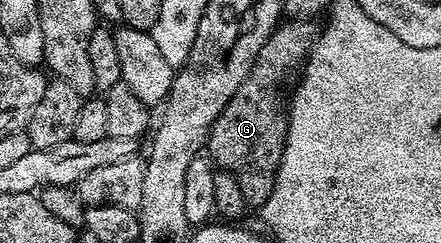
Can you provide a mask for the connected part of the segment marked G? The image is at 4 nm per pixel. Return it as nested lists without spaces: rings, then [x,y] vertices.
[[[288,19],[273,29],[260,49],[248,78],[234,91],[228,106],[218,115],[208,133],[206,153],[217,170],[224,170],[237,180],[249,206],[262,207],[274,191],[274,179],[288,134],[286,93],[280,90],[284,77],[299,70],[312,52],[318,36],[317,22],[312,19]]]

